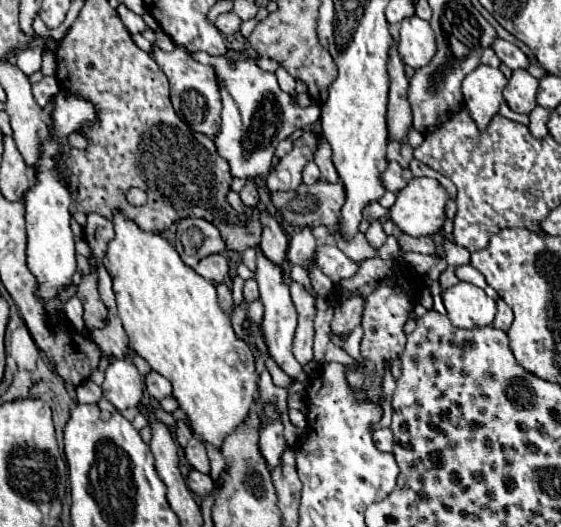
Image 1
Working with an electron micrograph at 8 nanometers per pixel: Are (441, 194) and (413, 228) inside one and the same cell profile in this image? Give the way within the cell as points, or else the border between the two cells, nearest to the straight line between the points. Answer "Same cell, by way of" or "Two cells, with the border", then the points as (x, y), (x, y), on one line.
Same cell, by way of (418, 218)

